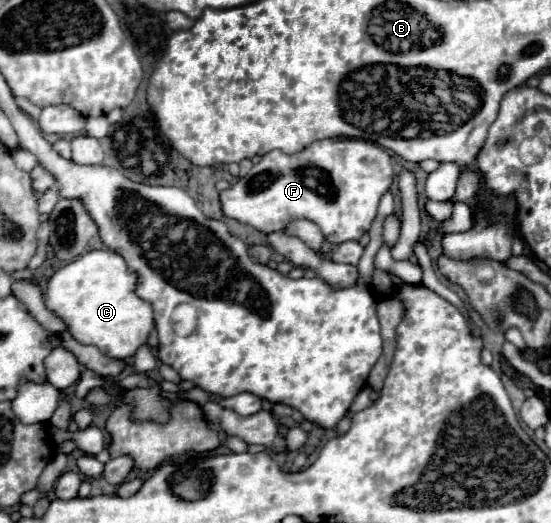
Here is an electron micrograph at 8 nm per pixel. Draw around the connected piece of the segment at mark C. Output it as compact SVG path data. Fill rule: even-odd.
M90 250L60 268L48 282L46 306L64 322L82 344L96 346L110 358L130 358L148 342L154 328L152 306L136 294L138 274L130 272L124 258L112 250Z

